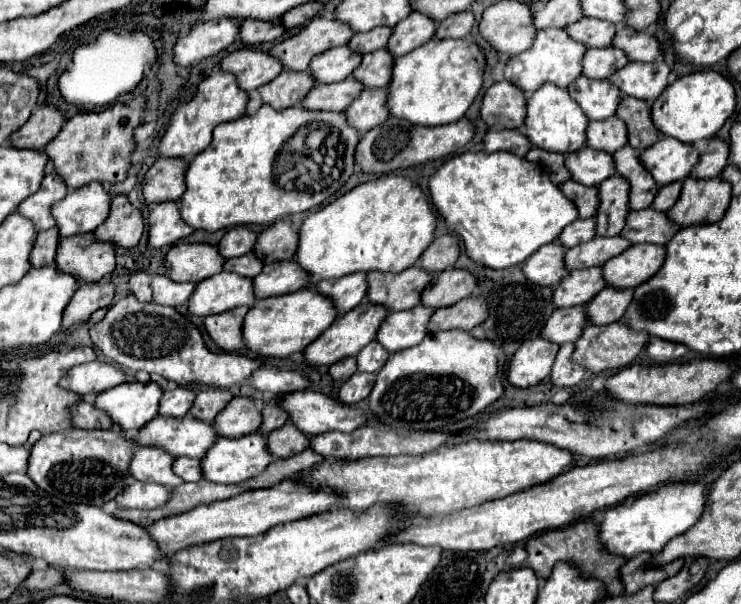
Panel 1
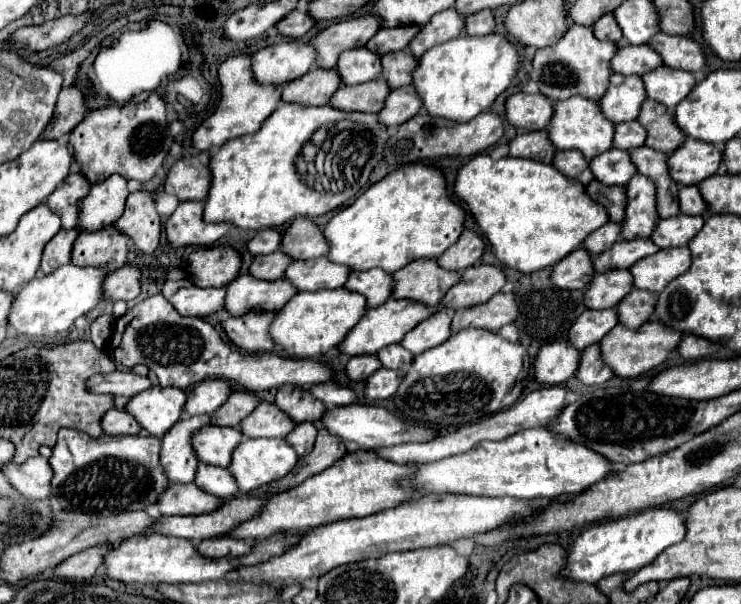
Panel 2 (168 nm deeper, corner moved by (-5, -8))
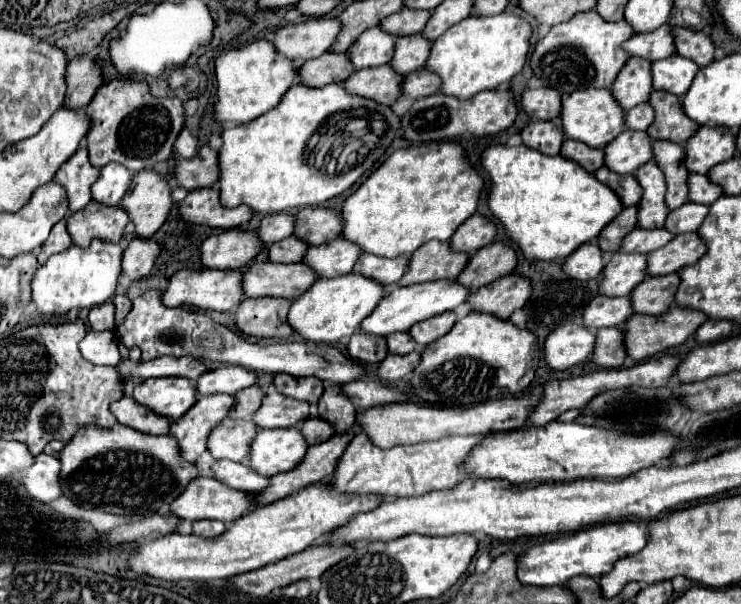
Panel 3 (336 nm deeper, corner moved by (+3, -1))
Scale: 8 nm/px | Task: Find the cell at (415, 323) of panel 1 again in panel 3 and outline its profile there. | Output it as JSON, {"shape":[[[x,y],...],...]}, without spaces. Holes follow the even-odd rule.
{"shape":[[[447,311],[447,313],[441,313],[441,315],[435,315],[431,319],[425,319],[425,321],[419,321],[415,323],[409,333],[413,337],[413,341],[419,345],[419,347],[425,347],[429,343],[433,343],[435,339],[439,339],[441,335],[445,335],[453,325],[455,325],[457,317],[453,311]]]}

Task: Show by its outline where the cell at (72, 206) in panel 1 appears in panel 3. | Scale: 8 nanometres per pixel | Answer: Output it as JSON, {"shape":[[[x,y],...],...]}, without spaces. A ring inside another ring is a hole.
{"shape":[[[109,163],[101,167],[99,179],[91,187],[91,199],[101,205],[115,207],[127,193],[129,185],[131,185],[131,173],[119,163]]]}

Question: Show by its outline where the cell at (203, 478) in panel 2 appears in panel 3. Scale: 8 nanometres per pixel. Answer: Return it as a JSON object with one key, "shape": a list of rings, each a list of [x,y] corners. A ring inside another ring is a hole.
{"shape":[[[227,459],[215,461],[211,467],[213,477],[217,477],[221,483],[229,485],[231,489],[245,489],[245,491],[261,491],[269,485],[267,477],[257,475],[253,469],[249,469],[243,463],[233,463]]]}

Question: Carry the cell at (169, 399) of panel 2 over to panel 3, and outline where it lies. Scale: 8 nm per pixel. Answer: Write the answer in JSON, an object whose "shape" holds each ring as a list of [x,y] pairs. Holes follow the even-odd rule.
{"shape":[[[155,377],[135,385],[133,399],[153,413],[161,413],[161,417],[177,419],[197,401],[197,391],[189,379]]]}

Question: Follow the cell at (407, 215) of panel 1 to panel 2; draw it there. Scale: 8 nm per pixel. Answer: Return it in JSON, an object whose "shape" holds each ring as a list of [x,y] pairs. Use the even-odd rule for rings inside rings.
{"shape":[[[403,164],[401,168],[389,172],[377,184],[373,184],[367,192],[363,192],[351,206],[343,208],[339,214],[331,218],[325,226],[325,238],[331,244],[329,258],[339,264],[347,264],[351,270],[371,270],[383,268],[393,274],[419,258],[439,258],[451,244],[457,242],[463,232],[467,210],[465,206],[449,194],[445,174],[431,164]]]}

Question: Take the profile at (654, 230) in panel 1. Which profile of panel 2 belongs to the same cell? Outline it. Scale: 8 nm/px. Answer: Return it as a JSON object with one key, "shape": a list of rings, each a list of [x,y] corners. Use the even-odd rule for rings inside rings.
{"shape":[[[679,214],[667,220],[661,220],[651,234],[651,240],[659,248],[669,248],[669,246],[685,246],[689,240],[703,228],[705,218],[703,216],[687,216]]]}

